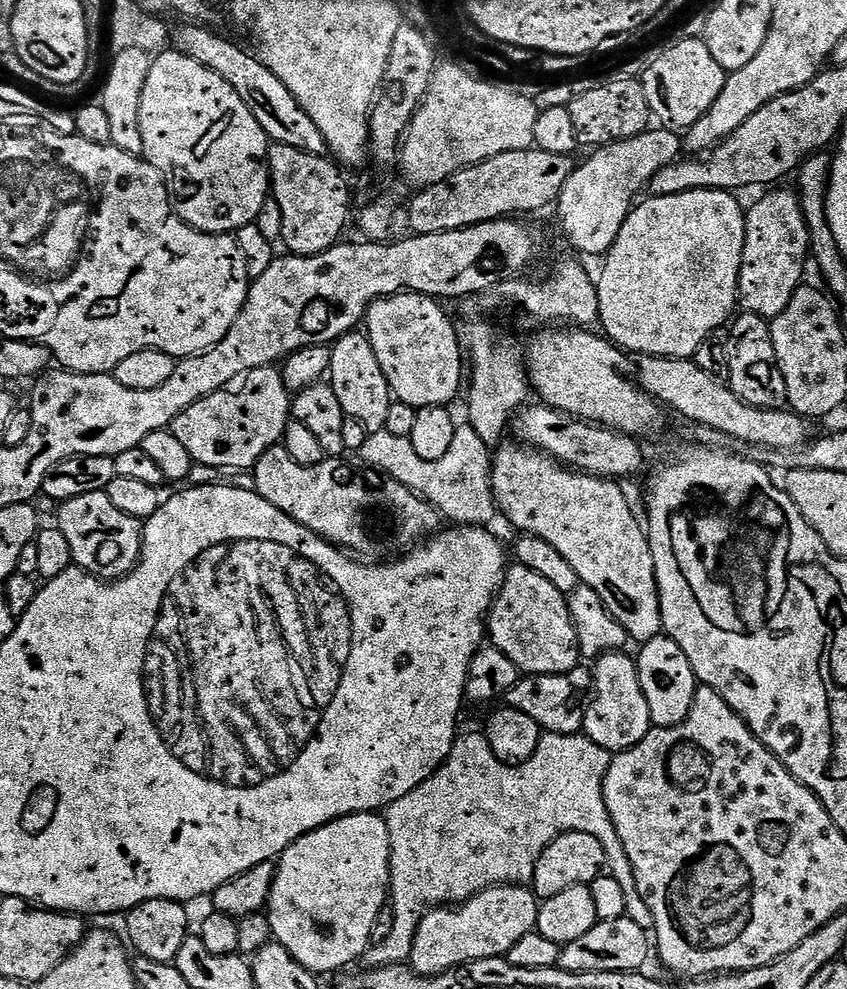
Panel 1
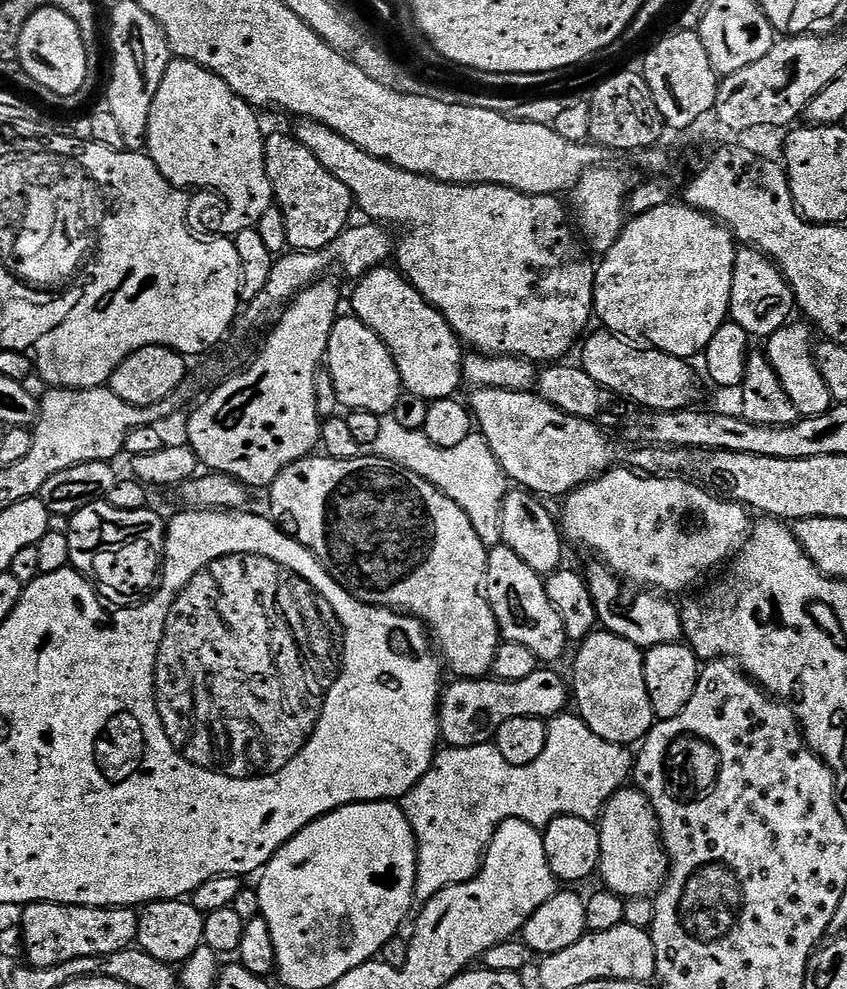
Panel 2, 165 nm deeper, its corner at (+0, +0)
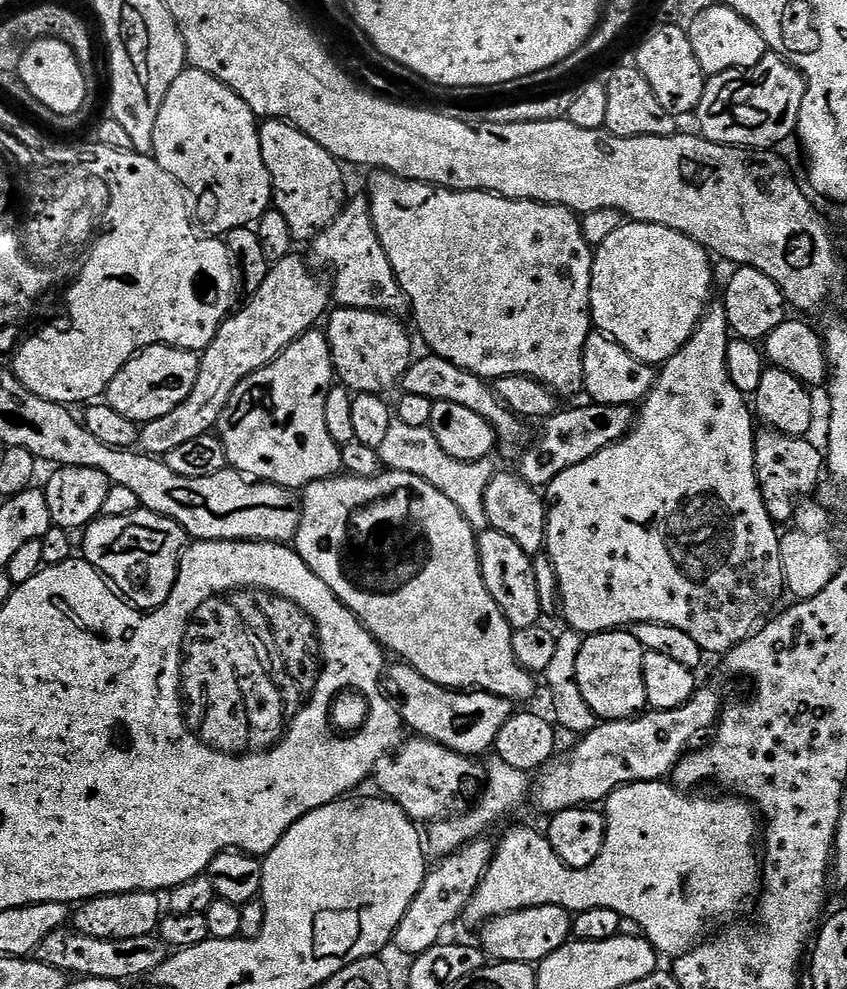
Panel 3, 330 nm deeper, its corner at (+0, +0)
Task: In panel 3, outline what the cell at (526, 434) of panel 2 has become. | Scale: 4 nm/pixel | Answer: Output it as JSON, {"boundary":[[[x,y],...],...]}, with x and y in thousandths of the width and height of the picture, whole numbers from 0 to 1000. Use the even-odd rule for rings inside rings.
{"boundary":[[[501,358],[501,361],[488,363],[486,369],[479,374],[479,378],[472,383],[471,391],[477,396],[495,398],[497,402],[522,406],[541,406],[541,411],[550,411],[550,415],[560,415],[560,419],[569,419],[574,427],[586,436],[587,446],[600,453],[608,449],[617,450],[620,426],[604,418],[601,413],[591,408],[586,400],[584,391],[570,380],[562,380],[555,374],[545,374],[536,370],[536,366],[527,366],[521,360]]]}

